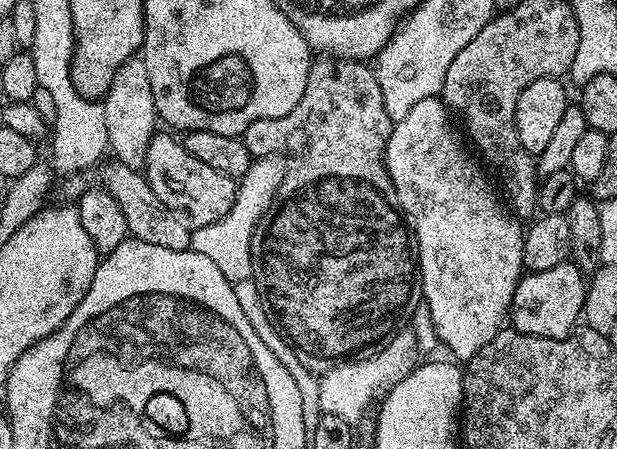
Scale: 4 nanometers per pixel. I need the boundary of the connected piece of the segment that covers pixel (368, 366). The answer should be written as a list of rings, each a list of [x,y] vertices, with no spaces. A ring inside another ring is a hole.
[[[399,326],[386,341],[386,345],[370,357],[347,361],[321,374],[319,378],[320,405],[325,414],[340,417],[350,424],[357,424],[370,403],[375,401],[416,369],[422,350],[416,343],[413,326]]]

